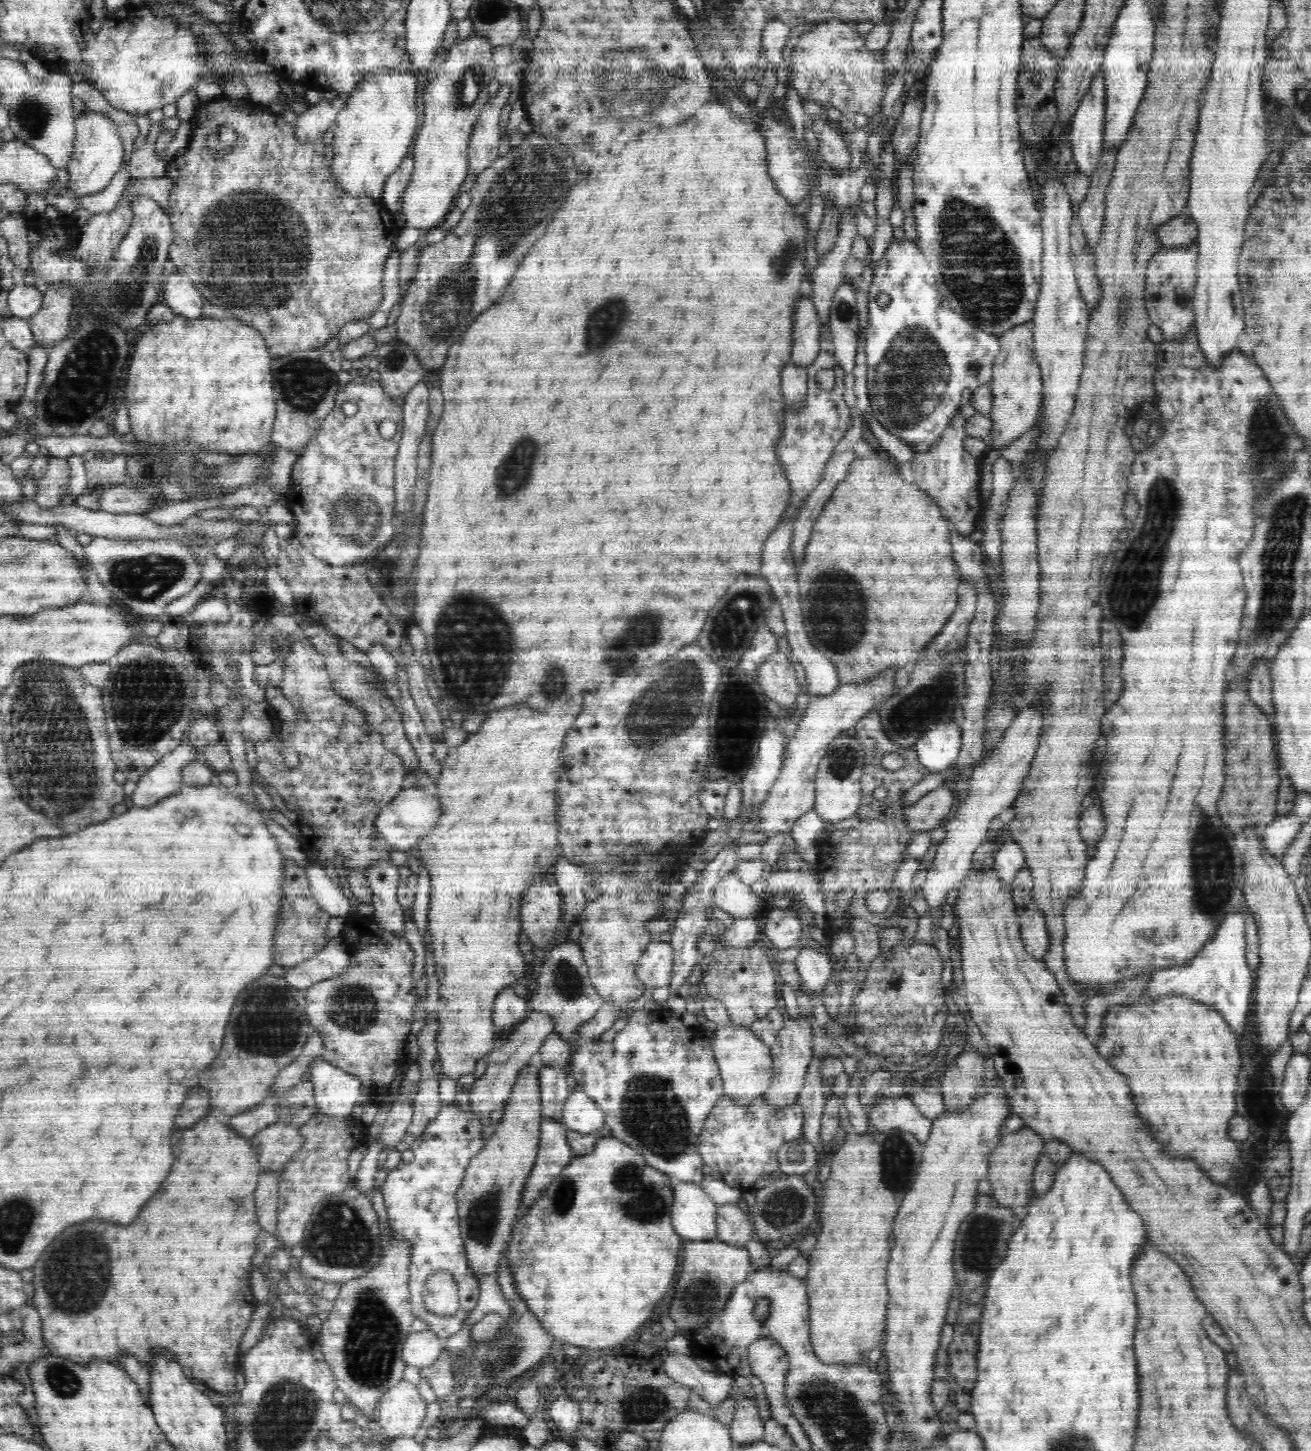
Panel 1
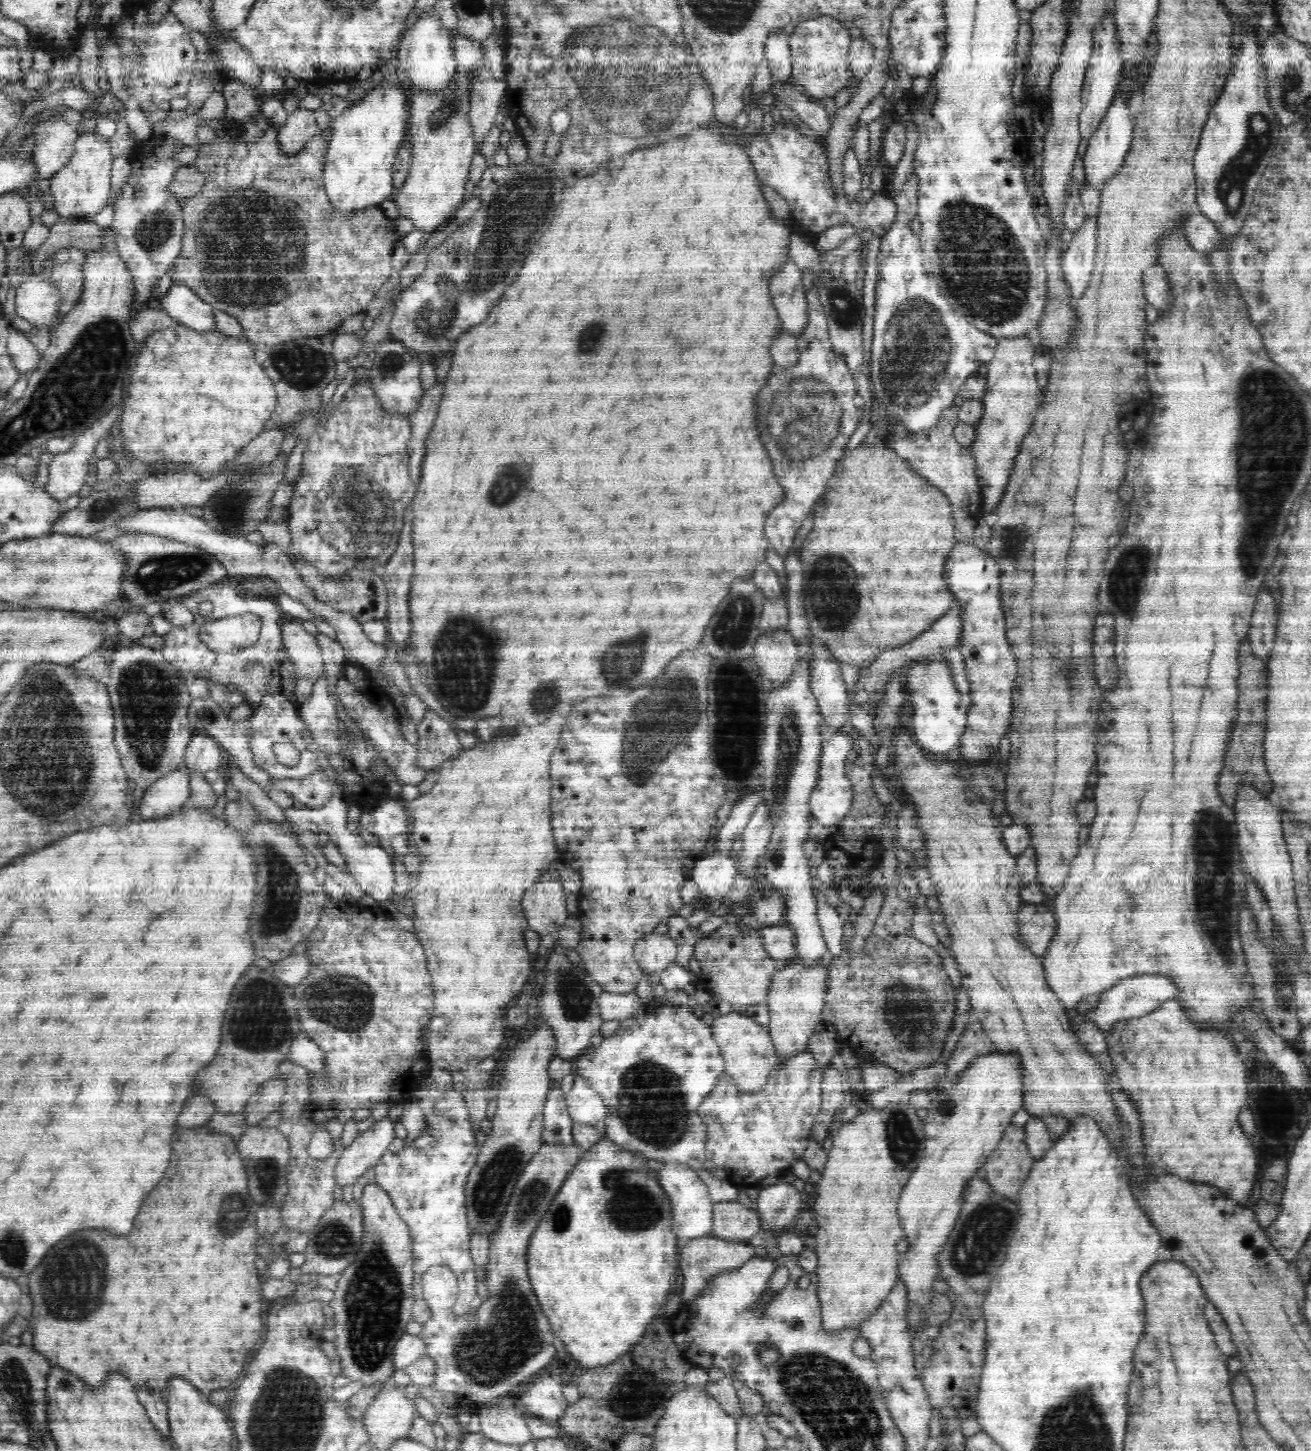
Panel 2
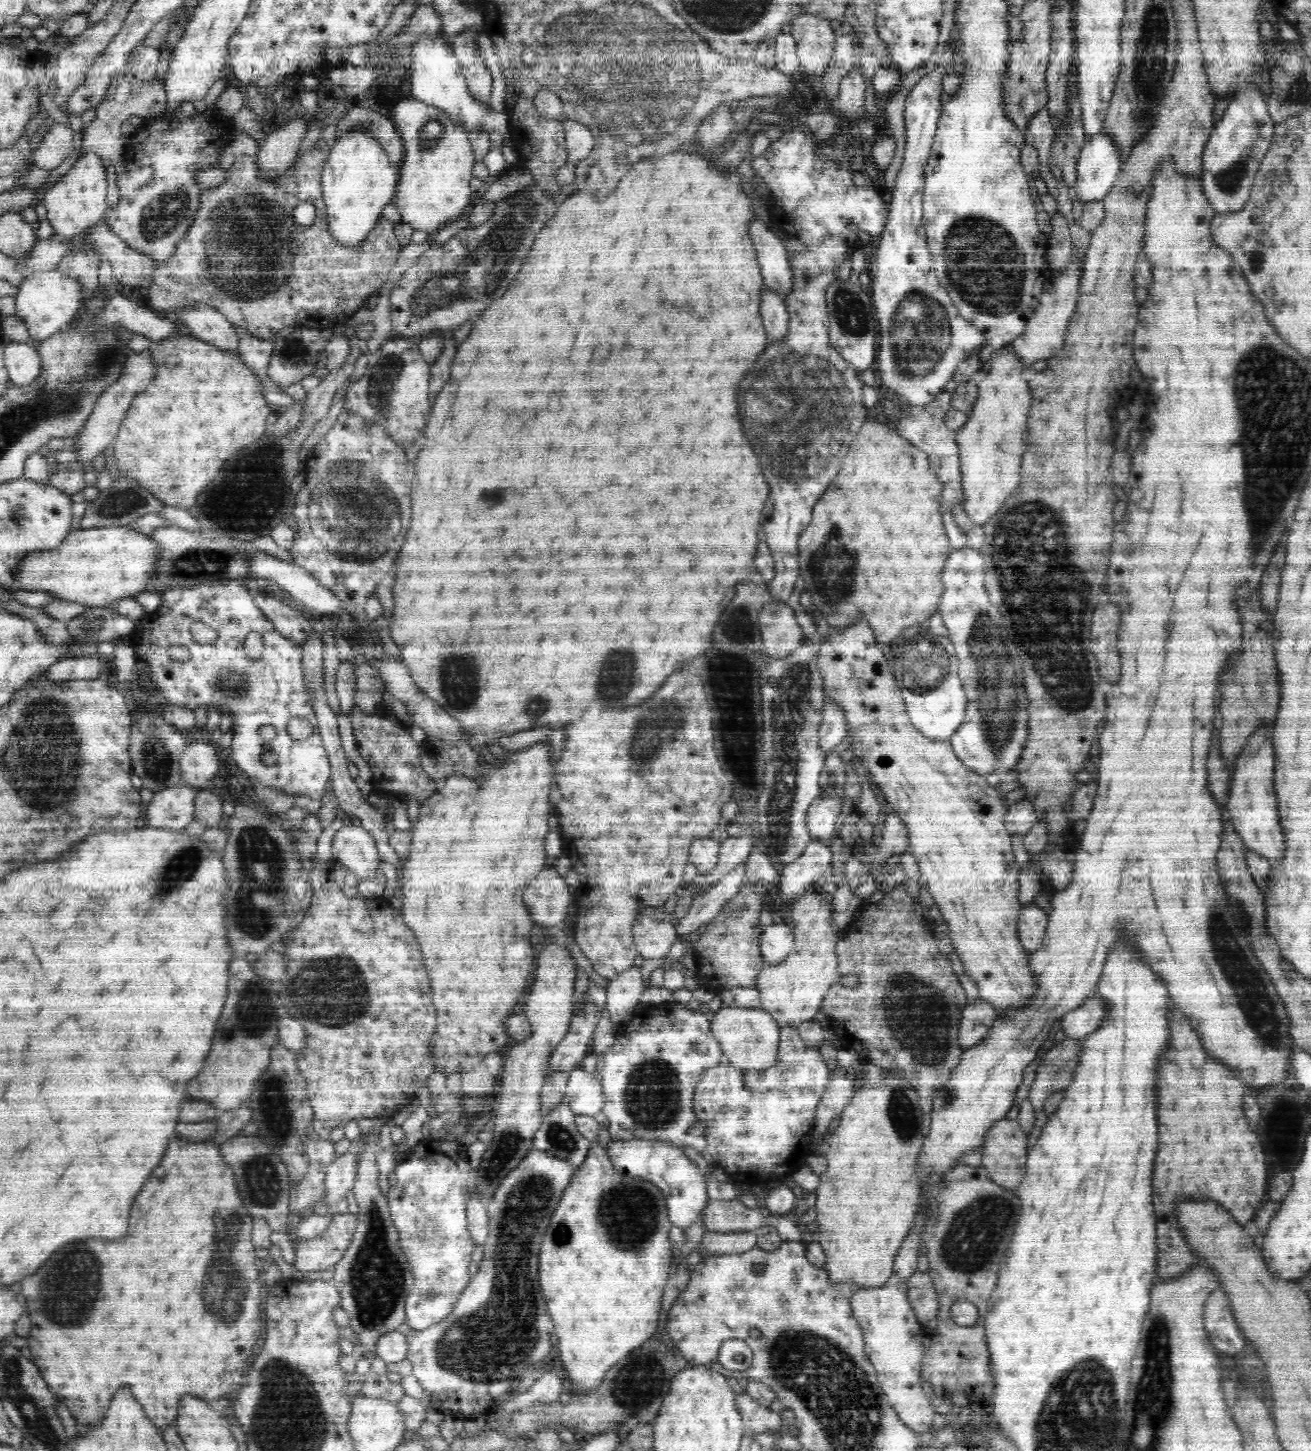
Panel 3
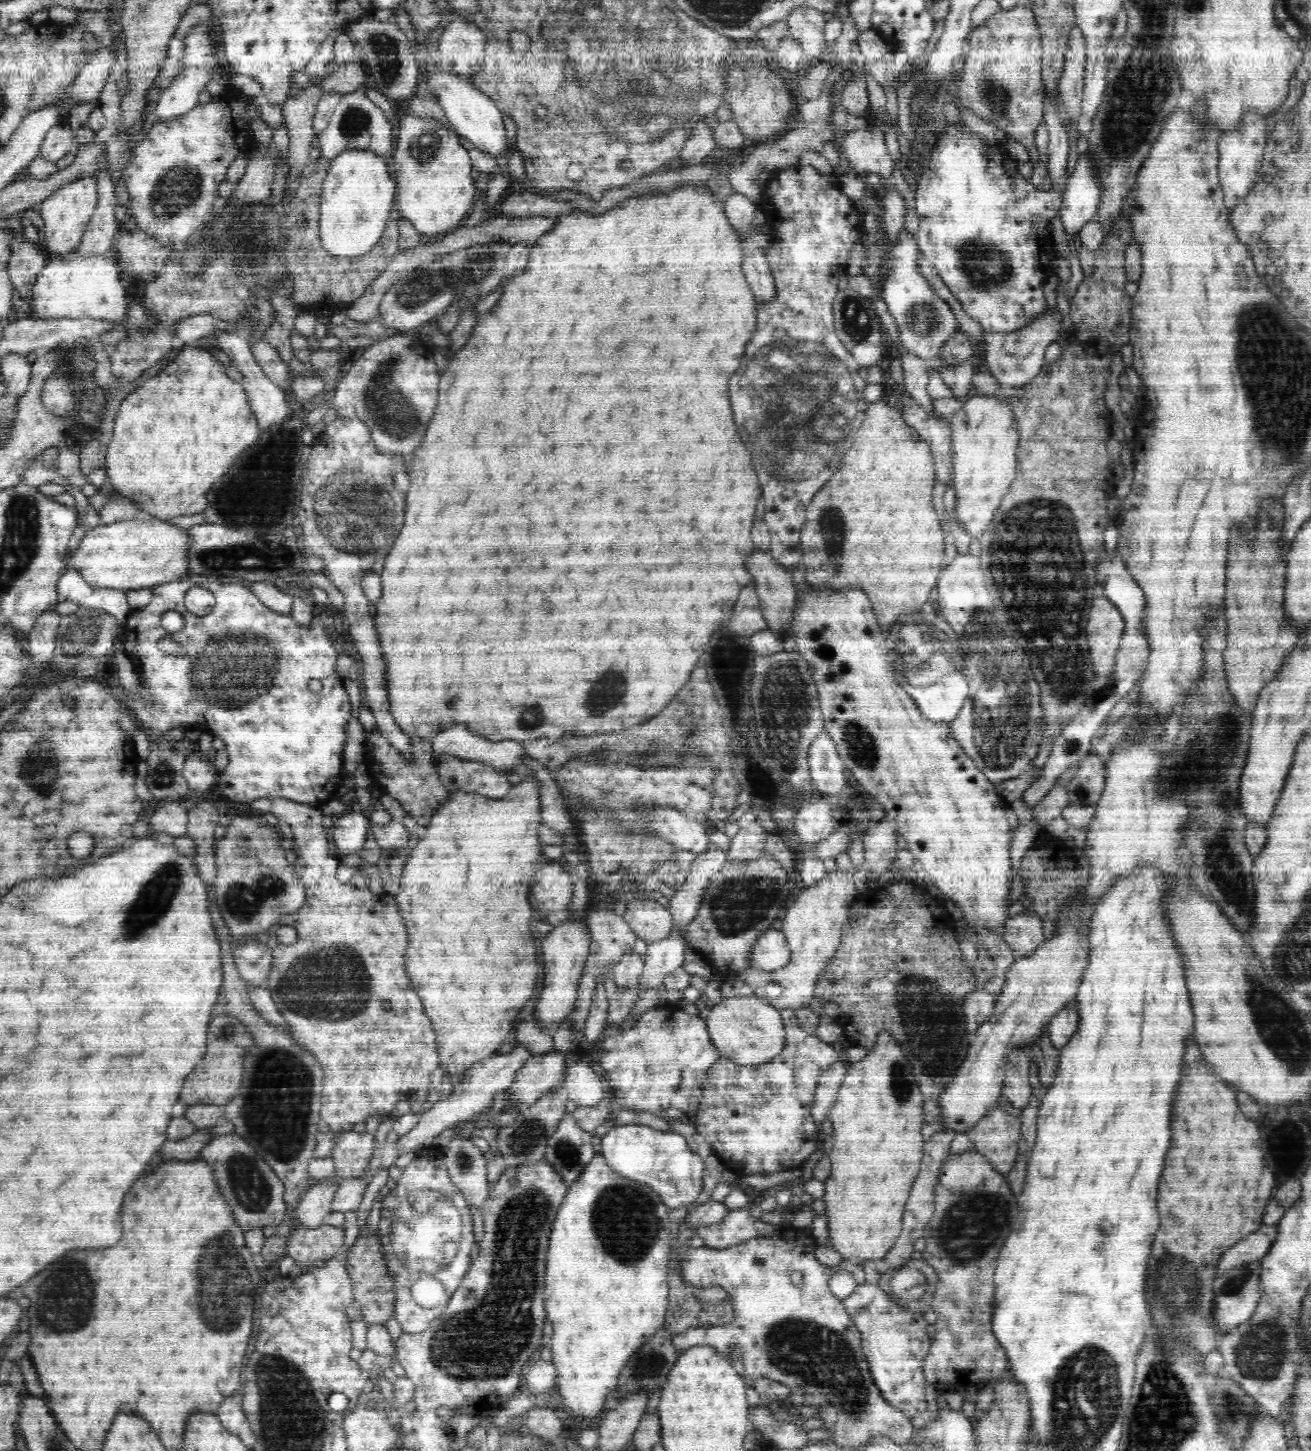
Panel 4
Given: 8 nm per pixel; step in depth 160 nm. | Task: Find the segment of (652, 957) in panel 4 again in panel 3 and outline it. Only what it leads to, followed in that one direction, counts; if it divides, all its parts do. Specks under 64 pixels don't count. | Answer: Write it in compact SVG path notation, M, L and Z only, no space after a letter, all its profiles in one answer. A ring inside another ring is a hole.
M745 864L736 866L702 895L694 896L688 912L681 919L673 918L677 937L694 933L700 926L710 923L728 899L734 898L742 888Z

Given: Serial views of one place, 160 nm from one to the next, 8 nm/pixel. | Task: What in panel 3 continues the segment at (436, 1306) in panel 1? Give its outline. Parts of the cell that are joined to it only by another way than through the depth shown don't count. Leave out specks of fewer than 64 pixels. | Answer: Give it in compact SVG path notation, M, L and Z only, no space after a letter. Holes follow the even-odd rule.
M535 1149L531 1151L515 1170L503 1178L498 1191L487 1205L489 1232L484 1244L484 1258L478 1274L458 1296L454 1310L444 1320L424 1330L412 1330L406 1334L406 1359L412 1365L414 1378L420 1380L422 1388L428 1392L434 1410L462 1420L484 1417L484 1396L488 1408L492 1398L496 1400L502 1396L500 1392L506 1392L510 1388L508 1382L512 1382L516 1376L522 1376L538 1365L547 1364L552 1349L550 1335L553 1333L553 1324L539 1282L539 1256L549 1221L576 1172L568 1160Z

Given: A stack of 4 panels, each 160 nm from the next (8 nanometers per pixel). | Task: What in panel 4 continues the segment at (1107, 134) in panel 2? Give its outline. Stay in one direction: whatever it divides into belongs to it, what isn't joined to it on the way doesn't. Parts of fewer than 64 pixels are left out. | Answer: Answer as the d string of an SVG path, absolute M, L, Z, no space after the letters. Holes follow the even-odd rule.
M1087 152L1079 155L1076 170L1062 190L1062 196L1064 202L1061 203L1060 218L1064 228L1068 234L1080 233L1095 218L1102 196Z

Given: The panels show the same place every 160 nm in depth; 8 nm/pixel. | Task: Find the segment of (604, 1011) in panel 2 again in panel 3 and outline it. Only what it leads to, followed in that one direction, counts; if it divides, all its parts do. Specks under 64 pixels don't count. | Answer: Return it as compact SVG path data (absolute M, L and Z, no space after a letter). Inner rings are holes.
M635 966L622 971L606 987L607 1016L618 1026L633 1018L634 1006L638 1004L645 986L640 969Z

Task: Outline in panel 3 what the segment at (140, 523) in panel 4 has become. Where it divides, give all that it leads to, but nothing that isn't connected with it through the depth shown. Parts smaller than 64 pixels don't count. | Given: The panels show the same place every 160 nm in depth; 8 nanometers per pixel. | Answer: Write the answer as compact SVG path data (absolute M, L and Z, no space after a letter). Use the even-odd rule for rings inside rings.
M124 526L98 527L91 529L75 529L68 534L56 549L41 550L41 552L26 556L18 570L18 583L29 587L30 592L50 592L51 596L61 601L78 602L92 607L106 607L114 600L136 596L136 592L146 590L150 580L156 576L158 562L162 554L162 545L154 537L146 538L134 530Z

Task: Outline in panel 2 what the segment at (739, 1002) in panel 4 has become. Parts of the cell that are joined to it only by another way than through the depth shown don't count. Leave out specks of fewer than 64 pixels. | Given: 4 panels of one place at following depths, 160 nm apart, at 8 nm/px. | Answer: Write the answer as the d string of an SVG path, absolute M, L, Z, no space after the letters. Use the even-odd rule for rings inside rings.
M732 1010L715 1019L711 1026L713 1039L725 1060L725 1073L728 1073L738 1089L758 1091L771 1076L770 1071L779 1064L777 1049L766 1025L758 1023L746 1013Z

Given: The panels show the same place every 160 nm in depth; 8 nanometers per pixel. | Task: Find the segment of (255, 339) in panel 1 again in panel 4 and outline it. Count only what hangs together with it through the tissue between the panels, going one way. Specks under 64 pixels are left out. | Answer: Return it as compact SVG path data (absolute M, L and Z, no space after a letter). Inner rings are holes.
M207 345L182 346L169 365L162 365L155 377L141 383L118 408L104 469L112 480L112 486L146 510L149 518L155 516L168 521L176 516L201 513L206 508L210 486L228 468L228 462L236 460L242 450L249 449L260 438L258 419L248 405L248 395L242 383L226 375L218 363L220 357ZM194 460L202 462L204 476L200 476L200 464L192 464Z

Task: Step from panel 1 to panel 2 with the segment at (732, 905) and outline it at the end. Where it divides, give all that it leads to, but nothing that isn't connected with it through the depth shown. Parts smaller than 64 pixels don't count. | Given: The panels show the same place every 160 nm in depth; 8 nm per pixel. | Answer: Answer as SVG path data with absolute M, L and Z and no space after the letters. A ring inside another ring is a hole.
M706 850L695 860L690 878L706 898L719 905L725 904L724 898L730 894L734 878L739 873L731 856L726 856L722 851Z

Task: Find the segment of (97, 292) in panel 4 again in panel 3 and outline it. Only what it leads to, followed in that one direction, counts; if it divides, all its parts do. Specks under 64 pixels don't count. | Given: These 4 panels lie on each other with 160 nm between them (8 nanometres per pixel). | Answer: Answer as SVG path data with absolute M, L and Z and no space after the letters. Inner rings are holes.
M57 268L55 270L43 271L42 273L31 274L18 286L15 294L15 316L18 316L27 327L32 346L36 347L56 334L60 329L68 326L76 318L78 312L84 310L84 295L90 292L84 287L84 283L78 277L72 277Z

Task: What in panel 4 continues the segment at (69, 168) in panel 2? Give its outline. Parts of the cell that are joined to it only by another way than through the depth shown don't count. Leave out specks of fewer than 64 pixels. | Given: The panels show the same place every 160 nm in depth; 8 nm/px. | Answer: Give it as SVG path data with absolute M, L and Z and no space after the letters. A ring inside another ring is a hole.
M86 176L75 182L66 184L59 190L52 192L39 206L38 211L45 222L45 242L42 247L50 257L64 257L81 248L82 238L85 236L86 228L90 219L95 214L98 205L98 190L94 176Z

